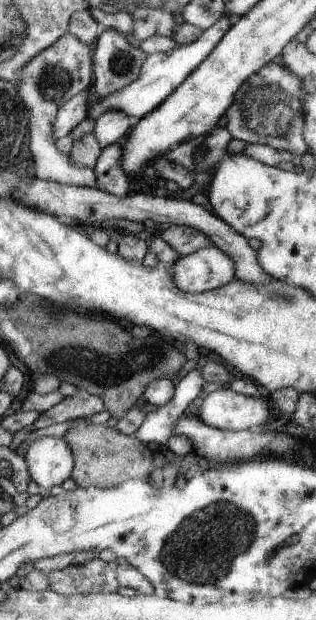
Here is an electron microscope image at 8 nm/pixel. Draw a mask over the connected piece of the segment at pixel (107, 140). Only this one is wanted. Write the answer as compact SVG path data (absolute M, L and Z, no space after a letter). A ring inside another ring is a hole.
M112 109L102 113L94 127L93 135L98 139L101 149L112 145L120 137L126 137L130 130L137 124L138 119L131 117L124 111Z

